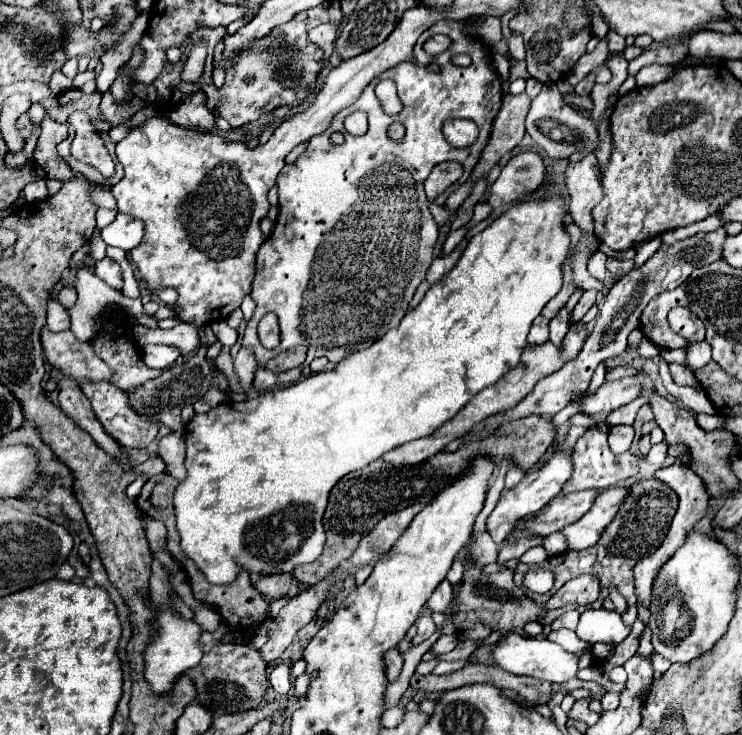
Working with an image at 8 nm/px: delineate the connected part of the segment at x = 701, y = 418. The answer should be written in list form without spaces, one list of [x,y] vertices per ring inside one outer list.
[[[696,414],[696,420],[698,420],[698,426],[704,428],[704,430],[716,430],[720,428],[720,420],[718,416],[710,416],[710,414]]]

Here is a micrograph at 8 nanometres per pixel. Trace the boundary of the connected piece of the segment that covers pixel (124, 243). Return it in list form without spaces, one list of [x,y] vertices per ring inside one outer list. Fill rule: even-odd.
[[[118,214],[112,224],[108,224],[106,228],[100,230],[100,236],[108,246],[118,246],[118,248],[130,252],[132,248],[136,248],[136,244],[140,244],[140,240],[144,236],[144,226],[136,218]]]

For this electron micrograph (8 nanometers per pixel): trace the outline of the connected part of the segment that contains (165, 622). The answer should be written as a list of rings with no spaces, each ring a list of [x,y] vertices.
[[[170,608],[162,610],[162,614],[158,616],[158,626],[160,626],[160,630],[154,634],[152,644],[144,652],[144,660],[146,660],[144,676],[150,682],[154,692],[168,692],[178,674],[182,674],[184,670],[192,668],[200,662],[202,646],[200,646],[198,638],[200,638],[202,630],[194,620],[184,620],[184,618],[176,616]]]

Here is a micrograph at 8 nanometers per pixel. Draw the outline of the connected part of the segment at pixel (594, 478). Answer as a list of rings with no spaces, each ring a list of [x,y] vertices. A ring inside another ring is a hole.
[[[588,428],[576,442],[574,446],[574,472],[572,478],[564,484],[562,494],[572,494],[578,490],[588,490],[588,488],[610,488],[616,486],[632,476],[638,474],[638,464],[640,464],[640,456],[632,454],[632,452],[624,452],[622,456],[614,454],[608,446],[608,434],[598,430],[598,428]]]

